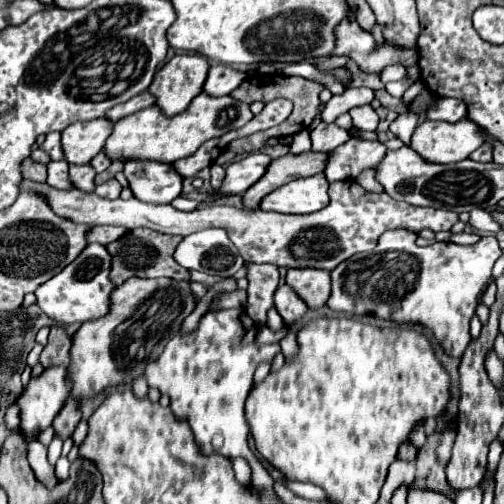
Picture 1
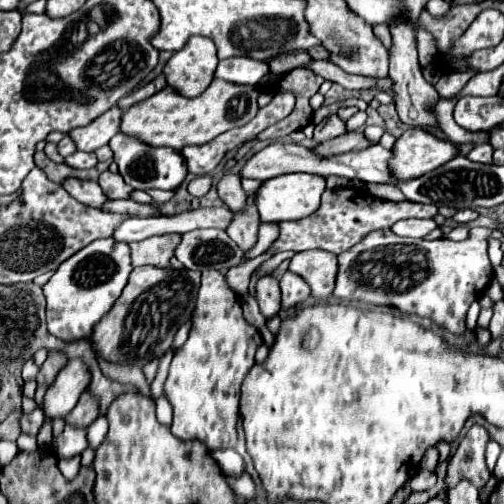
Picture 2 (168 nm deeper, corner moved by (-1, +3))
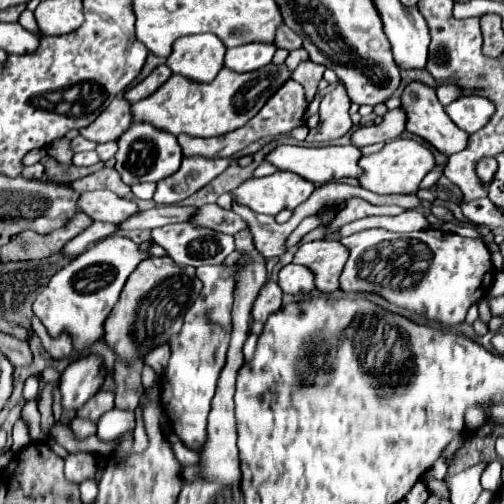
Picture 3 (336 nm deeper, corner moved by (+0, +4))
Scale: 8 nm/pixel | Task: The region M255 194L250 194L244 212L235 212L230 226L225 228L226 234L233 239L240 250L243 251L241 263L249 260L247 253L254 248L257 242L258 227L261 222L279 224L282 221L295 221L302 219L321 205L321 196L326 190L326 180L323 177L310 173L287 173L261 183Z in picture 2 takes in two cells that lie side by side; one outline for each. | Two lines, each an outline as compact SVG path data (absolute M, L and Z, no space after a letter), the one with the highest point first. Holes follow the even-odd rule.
M302 172L279 175L261 184L255 192L255 205L260 222L276 224L282 221L295 221L313 214L321 205L321 196L326 190L326 180L323 177Z
M250 194L245 211L235 212L232 223L225 228L226 234L243 251L241 263L246 263L249 260L247 253L256 245L259 225L261 222L255 205L255 194Z

